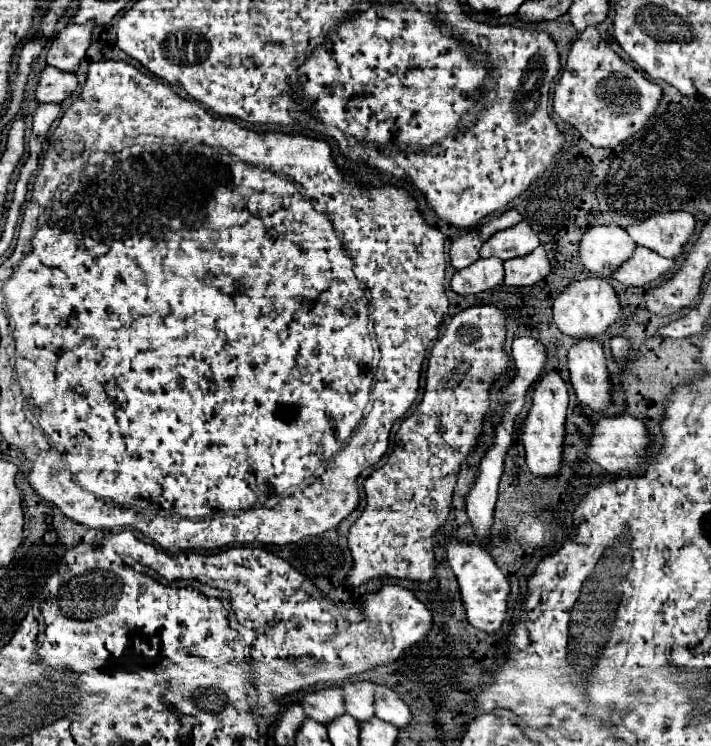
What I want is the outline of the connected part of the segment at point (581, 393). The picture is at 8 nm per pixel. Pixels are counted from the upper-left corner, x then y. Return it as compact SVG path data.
M581 339L567 353L569 381L581 403L605 411L611 399L611 381L605 367L603 345L595 339Z

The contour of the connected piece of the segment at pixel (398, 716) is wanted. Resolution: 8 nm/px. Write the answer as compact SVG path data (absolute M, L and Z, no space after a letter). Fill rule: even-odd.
M375 685L375 715L399 729L411 723L411 711L407 703L387 685Z

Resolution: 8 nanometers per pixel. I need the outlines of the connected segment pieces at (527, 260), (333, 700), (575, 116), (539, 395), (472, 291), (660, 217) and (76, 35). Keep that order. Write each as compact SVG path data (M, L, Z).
M539 245L529 255L505 261L505 285L513 287L535 285L537 281L545 279L549 271L551 271L549 259L545 255L545 249Z
M325 687L319 691L311 691L301 699L301 707L305 715L317 719L319 723L329 723L331 719L345 713L343 707L343 691L341 687Z
M595 27L581 31L567 55L565 69L553 91L553 111L573 125L593 147L617 147L639 131L661 99L661 87L619 59Z
M557 371L545 373L533 391L529 413L521 427L521 441L527 453L527 465L537 477L551 477L561 465L561 445L565 437L565 411L567 411L567 385Z
M489 257L475 261L467 269L455 271L451 279L451 289L459 295L477 295L493 289L499 283L503 283L503 261Z
M685 211L657 213L645 221L627 227L637 245L643 245L661 257L675 259L695 231L695 217Z
M91 23L85 25L67 25L63 31L57 33L47 45L47 65L59 71L77 71L85 51L91 45L93 27Z

